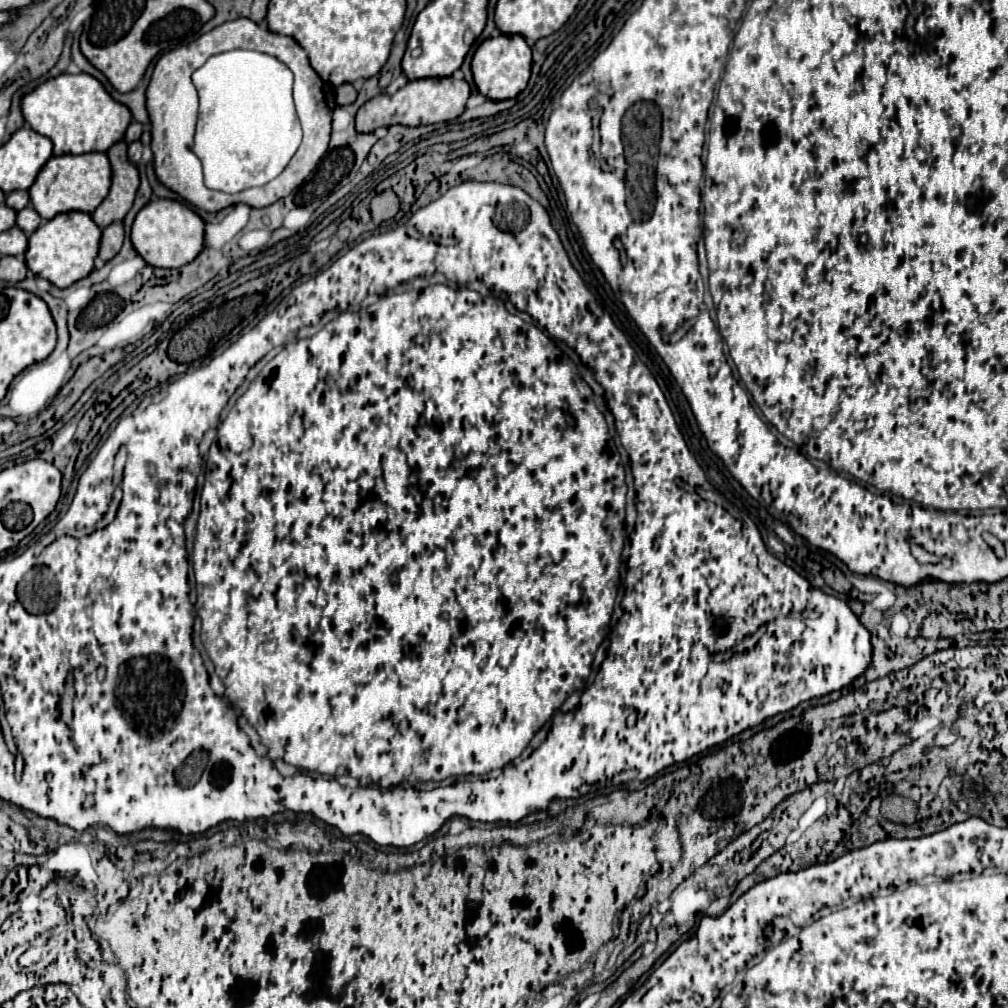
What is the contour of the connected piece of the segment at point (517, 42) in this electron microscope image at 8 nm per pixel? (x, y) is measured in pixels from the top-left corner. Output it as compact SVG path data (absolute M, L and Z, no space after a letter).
M500 34L496 38L484 40L474 56L472 56L472 76L478 92L482 96L488 96L490 100L508 100L516 98L528 84L530 78L530 66L532 66L532 50L526 44L526 40L518 34Z

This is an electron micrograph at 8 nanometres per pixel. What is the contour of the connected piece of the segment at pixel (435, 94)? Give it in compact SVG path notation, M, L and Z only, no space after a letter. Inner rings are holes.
M424 78L424 80L412 80L406 86L402 86L394 96L380 94L372 100L368 100L356 114L356 130L358 132L374 132L380 126L422 126L422 124L436 124L436 122L448 122L458 118L464 112L466 100L470 96L470 86L462 78Z

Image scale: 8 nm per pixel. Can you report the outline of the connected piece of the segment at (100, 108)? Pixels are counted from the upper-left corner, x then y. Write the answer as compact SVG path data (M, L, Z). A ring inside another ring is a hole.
M60 74L46 80L20 100L24 120L52 140L54 154L86 154L106 152L114 142L120 142L132 116L130 110L110 98L104 86L88 74Z

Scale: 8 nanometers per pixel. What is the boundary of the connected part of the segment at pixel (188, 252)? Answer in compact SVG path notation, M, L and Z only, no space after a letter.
M152 198L134 218L130 240L134 250L154 268L180 268L192 262L204 248L204 222L202 218L178 200Z

